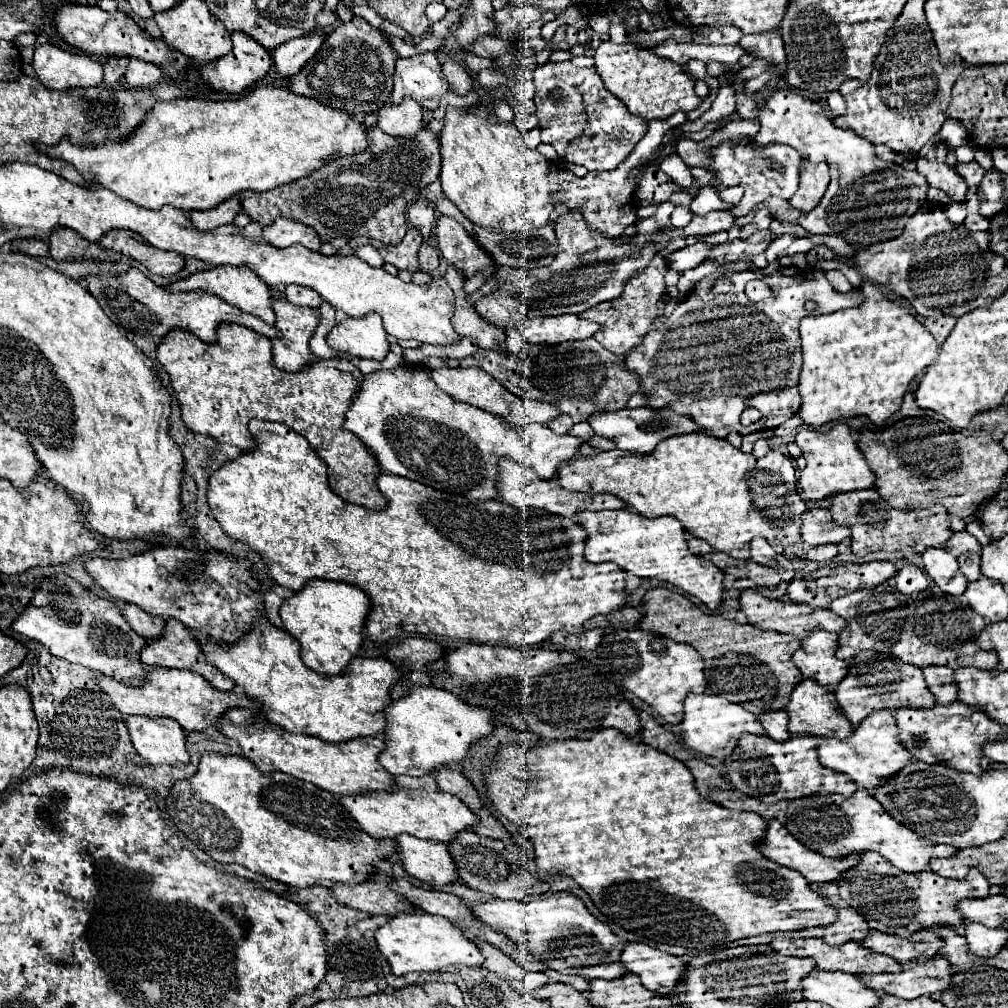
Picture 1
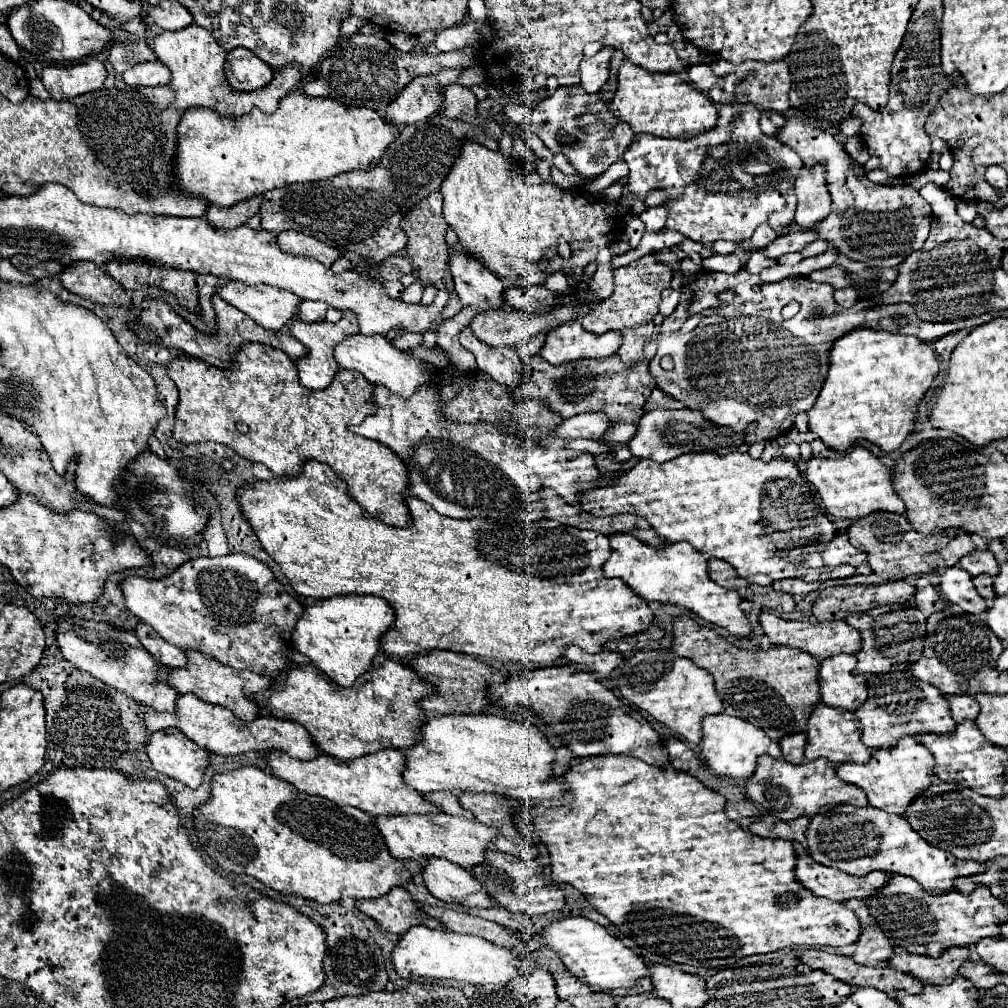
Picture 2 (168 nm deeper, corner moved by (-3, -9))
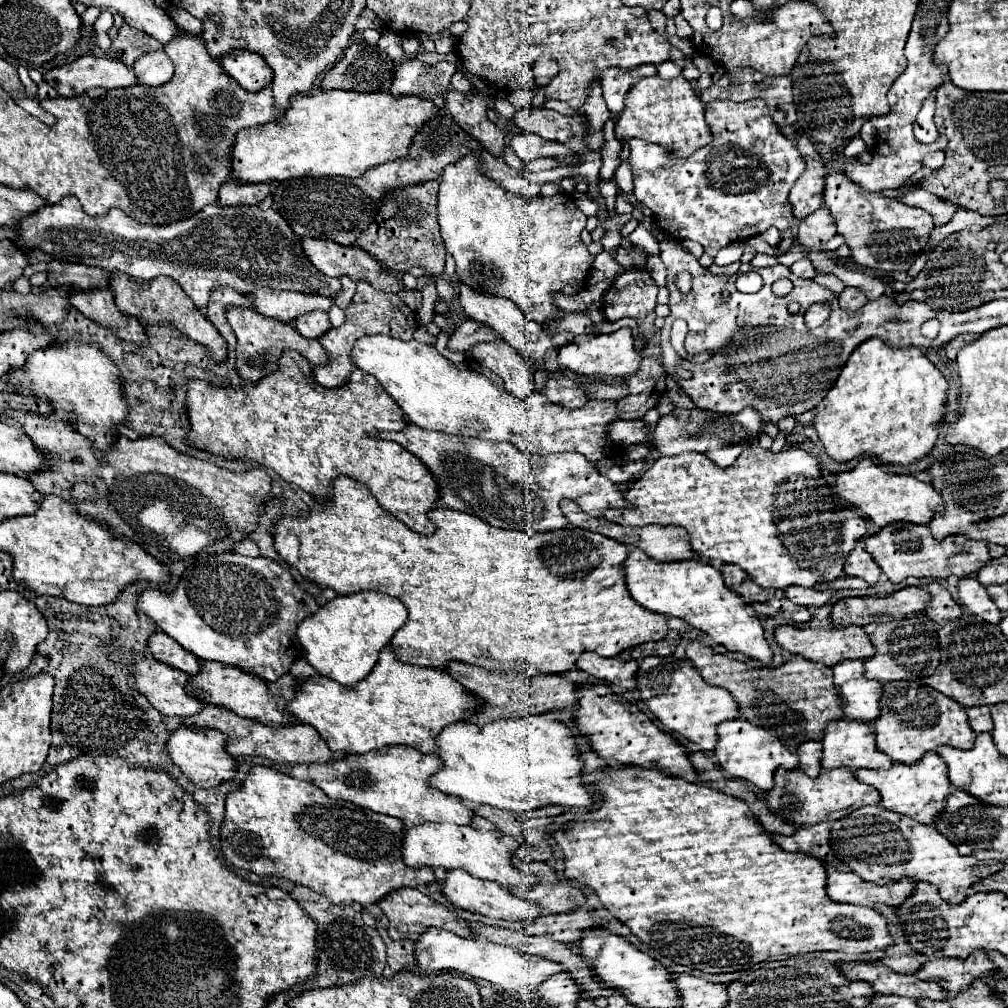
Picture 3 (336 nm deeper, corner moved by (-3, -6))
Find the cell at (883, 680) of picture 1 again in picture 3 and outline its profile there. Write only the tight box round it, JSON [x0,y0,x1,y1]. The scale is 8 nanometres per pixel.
[873,680,975,764]

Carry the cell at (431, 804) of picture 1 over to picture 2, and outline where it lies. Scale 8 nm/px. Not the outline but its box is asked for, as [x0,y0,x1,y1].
[375,813,499,871]

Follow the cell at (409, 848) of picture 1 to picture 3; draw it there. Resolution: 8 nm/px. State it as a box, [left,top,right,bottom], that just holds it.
[441,870,543,922]

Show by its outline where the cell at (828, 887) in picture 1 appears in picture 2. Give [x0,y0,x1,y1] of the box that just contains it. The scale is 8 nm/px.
[845,899,895,967]

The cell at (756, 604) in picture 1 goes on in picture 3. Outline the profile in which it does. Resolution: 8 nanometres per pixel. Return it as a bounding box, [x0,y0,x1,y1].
[775,624,873,666]

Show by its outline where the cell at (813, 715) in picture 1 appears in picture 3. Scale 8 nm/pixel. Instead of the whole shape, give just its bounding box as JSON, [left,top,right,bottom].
[821,720,891,770]

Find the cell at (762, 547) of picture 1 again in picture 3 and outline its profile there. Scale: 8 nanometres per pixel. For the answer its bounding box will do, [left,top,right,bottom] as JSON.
[783,586,833,606]

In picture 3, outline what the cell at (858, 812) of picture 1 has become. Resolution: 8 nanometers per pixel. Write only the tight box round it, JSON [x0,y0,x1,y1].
[831,806,1003,904]

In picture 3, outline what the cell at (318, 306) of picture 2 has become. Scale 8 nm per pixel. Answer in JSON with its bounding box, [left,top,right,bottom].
[295,310,331,338]

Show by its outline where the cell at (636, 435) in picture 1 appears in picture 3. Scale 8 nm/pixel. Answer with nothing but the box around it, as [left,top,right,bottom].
[649,408,779,466]

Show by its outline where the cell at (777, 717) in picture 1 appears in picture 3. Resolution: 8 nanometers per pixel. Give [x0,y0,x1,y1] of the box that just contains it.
[797,740,821,776]

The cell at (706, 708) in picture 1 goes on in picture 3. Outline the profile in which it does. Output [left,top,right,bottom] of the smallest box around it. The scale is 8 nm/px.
[713,720,799,790]

